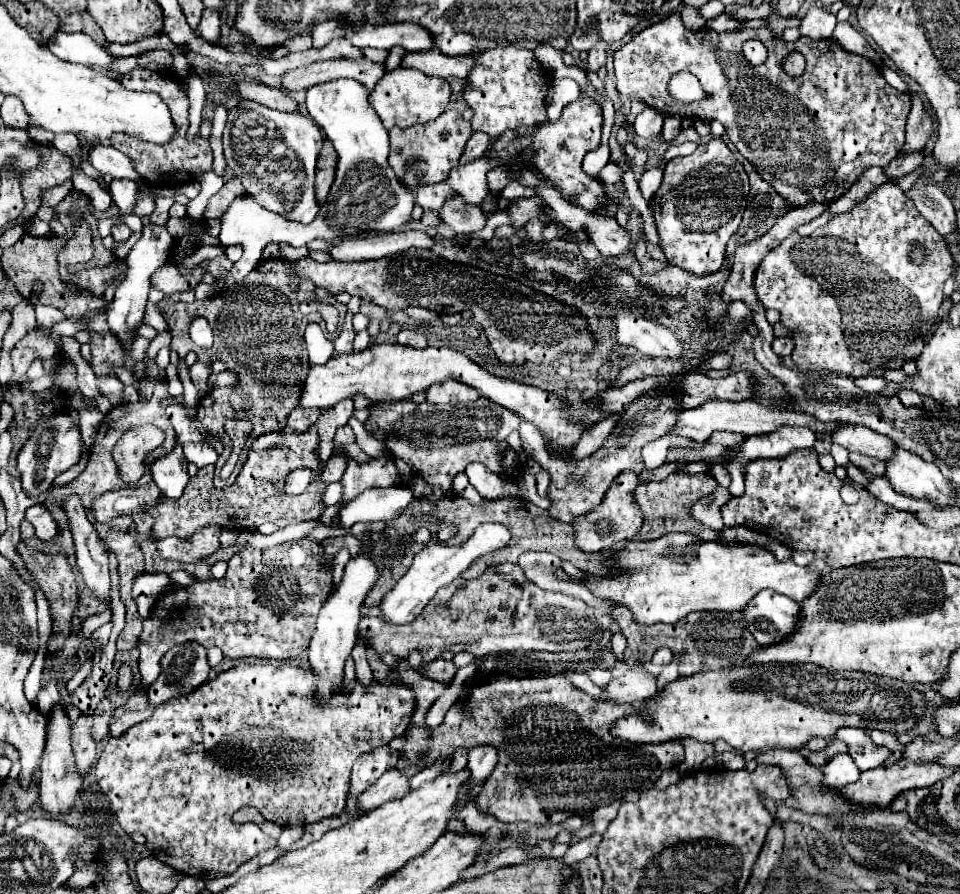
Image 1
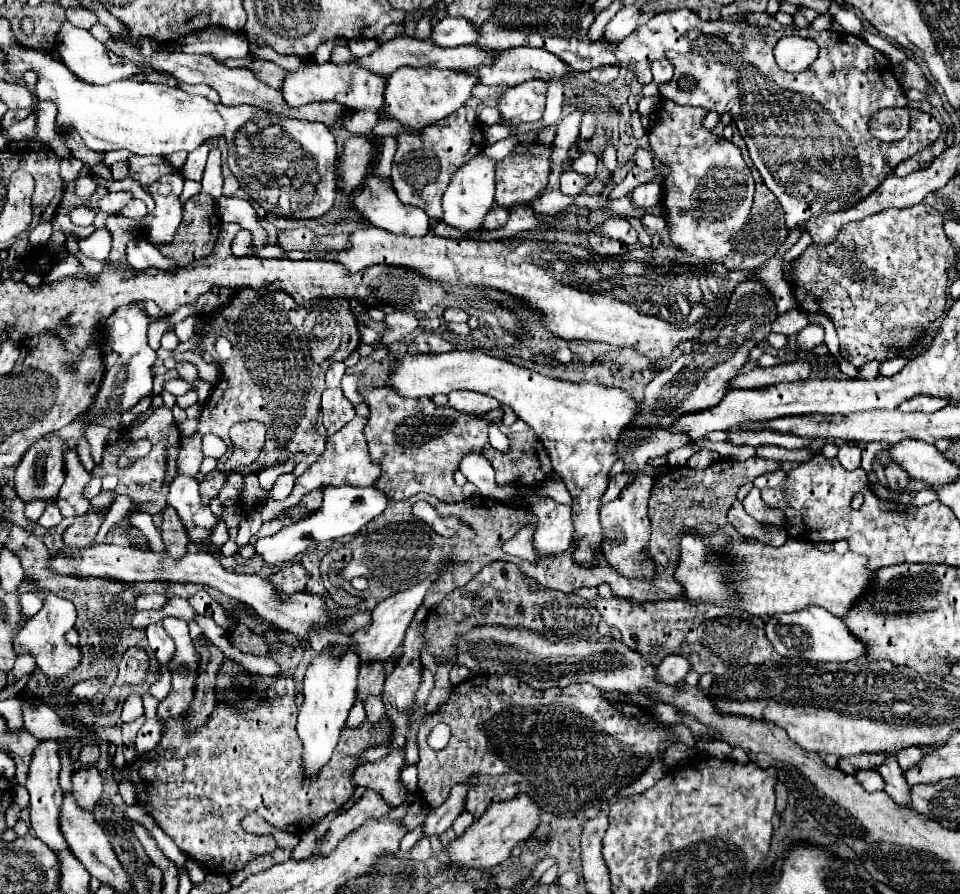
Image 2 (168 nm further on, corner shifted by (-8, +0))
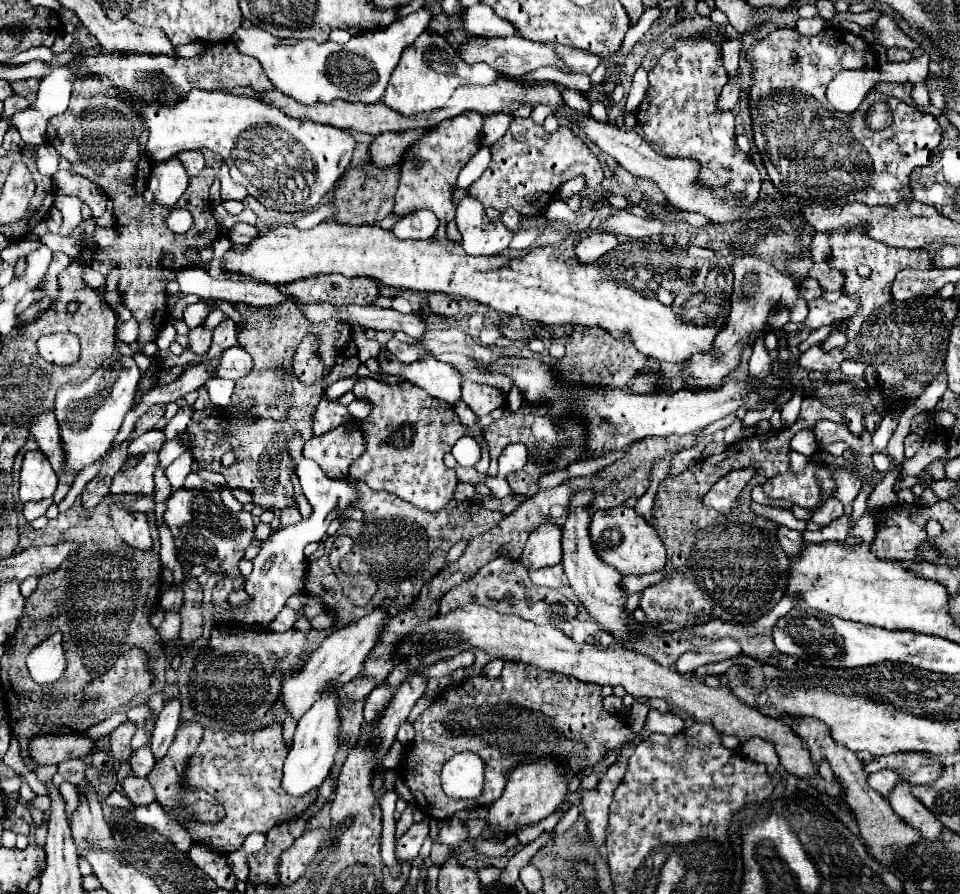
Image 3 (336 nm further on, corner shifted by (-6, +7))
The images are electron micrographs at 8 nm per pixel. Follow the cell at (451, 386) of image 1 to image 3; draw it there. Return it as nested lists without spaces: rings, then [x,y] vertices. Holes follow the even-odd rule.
[[[476,382],[462,384],[462,400],[480,418],[488,416],[494,408],[504,406],[504,394],[500,392],[500,388],[488,384],[476,384]]]

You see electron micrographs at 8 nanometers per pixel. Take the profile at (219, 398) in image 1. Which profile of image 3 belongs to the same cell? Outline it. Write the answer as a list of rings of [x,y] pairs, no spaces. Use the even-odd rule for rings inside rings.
[[[284,302],[284,304],[276,304],[276,306],[262,306],[262,308],[258,308],[258,312],[250,312],[250,308],[254,308],[254,306],[236,304],[236,310],[244,316],[244,326],[238,332],[238,346],[244,348],[252,356],[254,366],[252,366],[252,372],[248,376],[236,380],[234,394],[232,394],[232,404],[240,404],[248,398],[252,398],[254,402],[252,402],[250,410],[240,412],[240,414],[224,416],[224,410],[220,410],[220,412],[214,410],[210,416],[200,418],[198,424],[196,424],[196,420],[192,420],[188,424],[188,432],[200,432],[202,434],[194,442],[192,456],[198,460],[200,468],[221,473],[231,488],[250,490],[254,494],[254,504],[256,506],[284,508],[288,504],[294,504],[294,500],[292,500],[292,474],[296,470],[296,468],[292,468],[292,462],[290,462],[290,456],[288,456],[288,436],[292,436],[292,432],[300,432],[300,436],[304,436],[304,442],[308,442],[308,438],[312,436],[312,416],[316,412],[316,406],[318,406],[320,398],[324,396],[324,384],[322,382],[314,382],[314,384],[306,386],[298,380],[298,376],[294,374],[294,368],[292,368],[294,354],[296,354],[298,344],[300,344],[300,340],[304,338],[306,332],[322,334],[320,350],[322,350],[324,370],[328,372],[328,368],[332,368],[336,364],[336,358],[340,356],[340,352],[344,350],[344,344],[348,344],[352,336],[350,336],[350,326],[340,324],[340,320],[328,320],[328,324],[312,324],[300,312],[300,308],[296,308],[296,304],[292,304],[292,302]],[[224,426],[234,428],[232,434],[230,434],[230,440],[228,440],[228,434],[226,434],[226,438],[222,438],[222,428]],[[230,448],[236,450],[237,458],[232,465],[226,467],[220,464],[220,456]]]

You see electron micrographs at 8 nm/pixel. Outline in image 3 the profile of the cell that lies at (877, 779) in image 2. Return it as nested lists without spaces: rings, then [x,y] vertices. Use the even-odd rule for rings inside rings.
[[[880,770],[880,772],[874,772],[868,776],[868,786],[874,788],[876,792],[880,792],[882,796],[888,796],[888,792],[900,782],[902,778],[892,772],[892,770]]]

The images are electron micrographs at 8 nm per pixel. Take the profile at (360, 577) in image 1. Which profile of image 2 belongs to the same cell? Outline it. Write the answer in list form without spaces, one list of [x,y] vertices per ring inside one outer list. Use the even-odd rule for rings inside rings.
[[[326,649],[310,663],[308,671],[306,671],[306,677],[304,677],[304,705],[298,713],[298,737],[302,739],[302,773],[304,773],[304,779],[302,779],[302,787],[308,787],[312,783],[312,779],[322,771],[322,767],[330,761],[332,757],[332,751],[340,739],[340,733],[346,725],[346,719],[348,719],[348,713],[352,709],[352,705],[356,703],[356,677],[358,677],[358,663],[354,663],[354,655],[346,655],[346,659],[338,659],[338,663],[334,663],[332,659],[326,659]]]

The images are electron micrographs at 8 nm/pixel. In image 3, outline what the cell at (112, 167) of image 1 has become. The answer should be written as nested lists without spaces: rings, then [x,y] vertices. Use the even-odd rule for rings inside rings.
[[[192,150],[192,152],[180,152],[180,154],[176,154],[176,158],[184,164],[184,168],[186,168],[186,172],[188,172],[190,178],[198,176],[200,170],[204,168],[204,156],[202,156],[202,152],[196,152],[196,150]]]

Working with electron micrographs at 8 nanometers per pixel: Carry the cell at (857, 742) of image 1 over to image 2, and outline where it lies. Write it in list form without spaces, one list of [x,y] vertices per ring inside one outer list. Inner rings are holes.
[[[886,755],[884,765],[878,767],[878,773],[886,779],[886,793],[900,805],[910,807],[910,785],[904,777],[904,771],[898,767],[898,761],[894,755]]]

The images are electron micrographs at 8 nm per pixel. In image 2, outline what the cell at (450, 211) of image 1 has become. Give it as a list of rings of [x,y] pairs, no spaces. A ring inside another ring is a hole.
[[[494,207],[488,215],[486,215],[486,223],[484,227],[490,231],[490,229],[500,229],[504,227],[508,221],[508,211],[502,211],[502,207]]]

